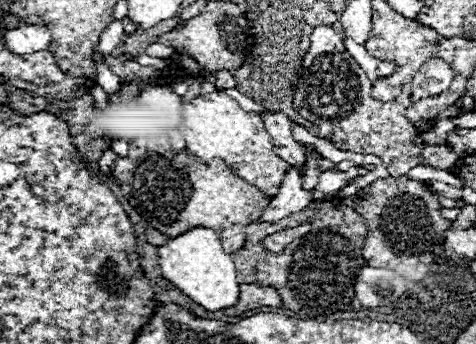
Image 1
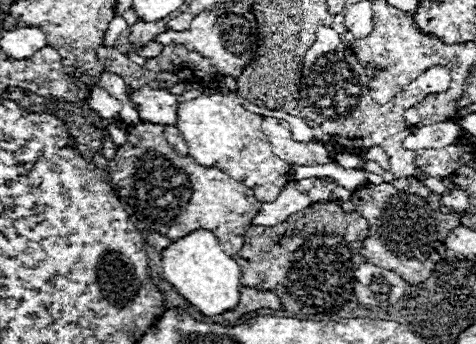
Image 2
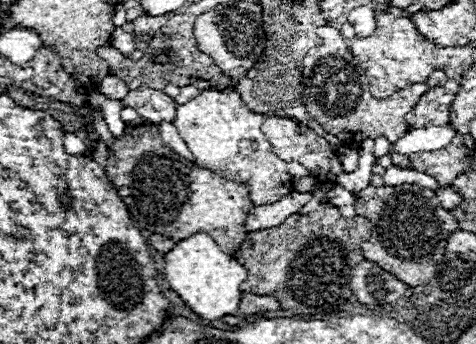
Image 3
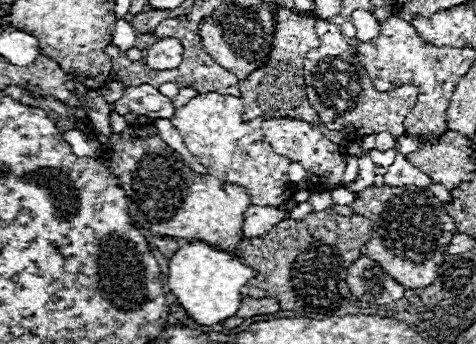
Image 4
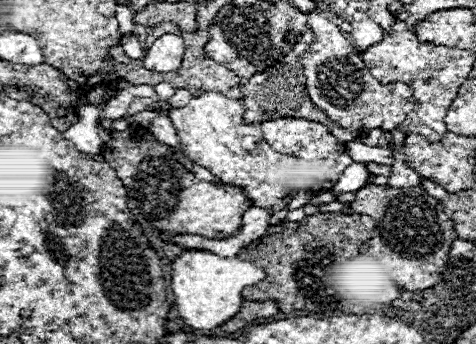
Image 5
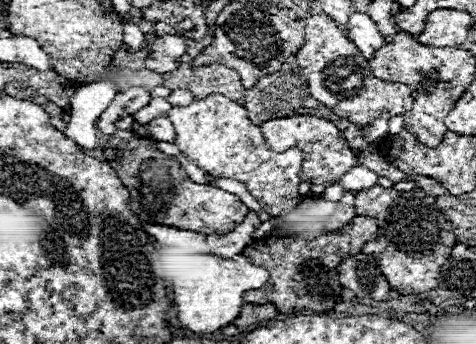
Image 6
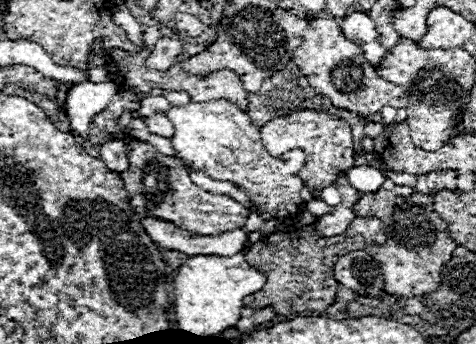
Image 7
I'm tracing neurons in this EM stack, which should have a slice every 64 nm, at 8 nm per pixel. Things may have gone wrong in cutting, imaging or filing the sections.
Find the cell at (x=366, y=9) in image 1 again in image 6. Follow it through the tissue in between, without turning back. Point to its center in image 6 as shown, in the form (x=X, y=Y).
(x=363, y=31)

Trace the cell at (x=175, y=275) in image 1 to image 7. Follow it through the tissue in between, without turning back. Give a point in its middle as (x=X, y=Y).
(x=210, y=290)

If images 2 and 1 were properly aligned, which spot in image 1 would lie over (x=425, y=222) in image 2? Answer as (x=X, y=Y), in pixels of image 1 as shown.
(x=425, y=222)

